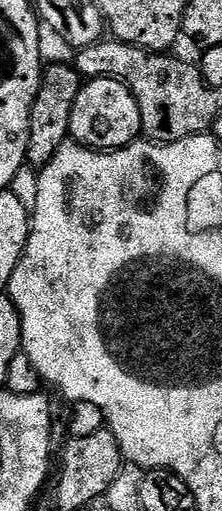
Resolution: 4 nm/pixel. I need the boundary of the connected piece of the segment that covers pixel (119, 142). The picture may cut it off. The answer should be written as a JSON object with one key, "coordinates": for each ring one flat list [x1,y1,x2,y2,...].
{"coordinates":[[108,78,86,80,83,83,80,94,72,106,70,136,73,143,82,144,86,148,99,152,112,152,135,143,139,139,141,131,140,106,128,85]]}

